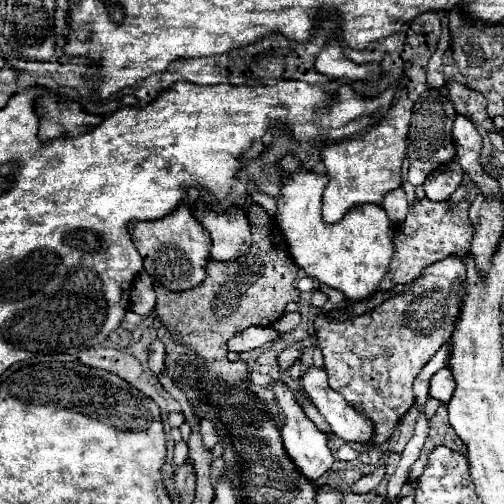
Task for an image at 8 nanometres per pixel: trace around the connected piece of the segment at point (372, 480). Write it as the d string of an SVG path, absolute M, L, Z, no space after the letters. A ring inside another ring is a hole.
M370 472L370 474L362 476L362 478L360 478L360 480L352 486L352 492L354 492L354 494L364 494L364 492L370 492L370 490L374 490L374 488L382 482L382 478L384 478L384 472L380 472L380 474Z

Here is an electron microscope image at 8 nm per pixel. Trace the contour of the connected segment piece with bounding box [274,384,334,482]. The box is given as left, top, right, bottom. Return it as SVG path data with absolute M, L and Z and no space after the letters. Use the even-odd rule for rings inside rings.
M276 384L276 386L274 386L274 392L276 392L278 400L280 400L282 412L286 414L286 424L284 424L282 432L280 432L280 434L282 434L282 442L284 442L284 450L286 450L286 454L288 454L288 458L294 462L294 466L298 468L298 472L300 472L306 480L316 482L316 480L318 480L324 472L328 472L328 470L332 468L332 464L334 464L334 456L332 456L332 452L330 452L330 448L328 448L328 438L326 438L324 432L320 432L320 430L304 416L302 408L294 402L294 394L290 392L288 386Z

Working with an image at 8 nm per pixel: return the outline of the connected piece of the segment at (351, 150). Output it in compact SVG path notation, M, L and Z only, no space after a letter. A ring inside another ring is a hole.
M402 94L394 100L392 110L384 118L380 118L376 124L370 126L370 130L358 138L352 138L352 142L334 142L322 148L320 158L326 166L326 174L330 182L324 188L322 196L322 220L328 224L338 222L350 208L362 206L362 204L382 204L382 198L386 192L400 188L402 184L402 160L406 154L406 136L408 136L408 124L412 116L414 102Z

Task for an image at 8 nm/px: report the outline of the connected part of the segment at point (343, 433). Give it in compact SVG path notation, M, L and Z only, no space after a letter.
M312 366L302 376L302 386L338 438L360 446L368 446L372 442L372 420L362 412L356 412L338 392L328 386L328 378L322 368Z

